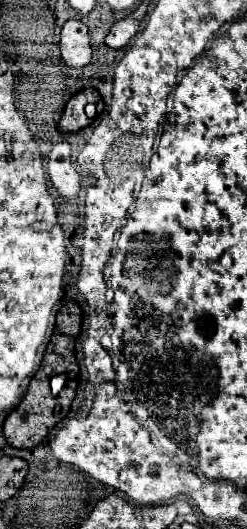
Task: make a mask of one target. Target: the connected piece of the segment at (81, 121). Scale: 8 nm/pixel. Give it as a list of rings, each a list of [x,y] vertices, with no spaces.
[[[86,88],[82,92],[78,92],[76,96],[72,96],[64,108],[64,114],[58,122],[58,130],[62,134],[68,134],[68,132],[78,132],[86,126],[90,126],[90,120],[88,116],[84,114],[84,106],[86,104],[94,104],[98,112],[102,112],[104,108],[104,102],[100,98],[100,94],[94,90],[94,88]]]

